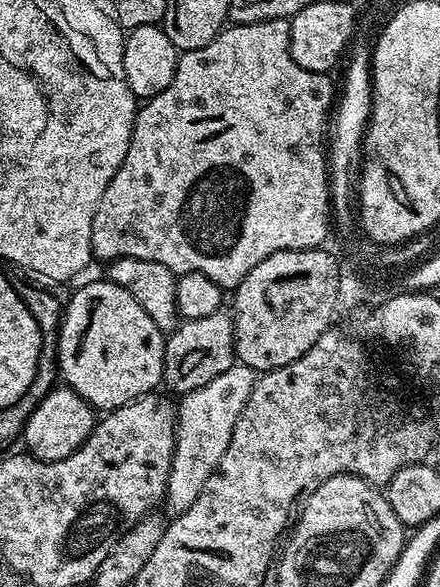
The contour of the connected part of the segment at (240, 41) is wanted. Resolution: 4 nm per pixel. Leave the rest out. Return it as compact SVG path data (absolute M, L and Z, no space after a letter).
M277 18L267 22L257 22L247 26L231 25L223 29L204 48L185 51L176 64L172 84L164 88L155 98L149 99L134 116L134 131L128 144L128 152L120 168L112 176L104 196L94 213L92 220L93 257L139 258L159 262L174 271L175 275L200 272L215 279L223 288L239 286L268 256L281 250L312 250L323 245L326 233L332 230L330 184L328 181L328 154L322 146L328 134L328 115L336 98L336 86L329 82L325 73L305 70L292 60L290 51L290 24L287 19Z

